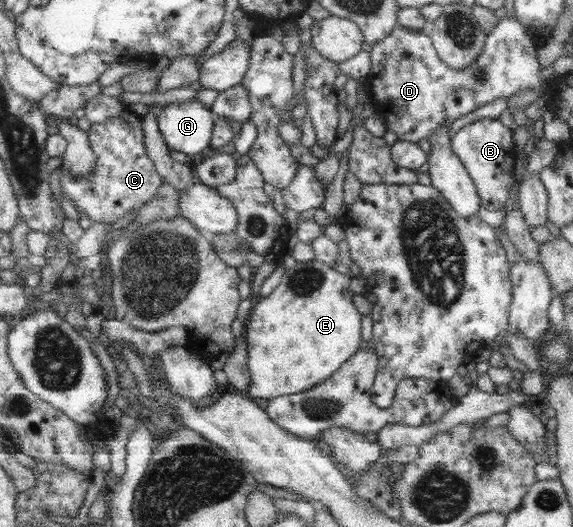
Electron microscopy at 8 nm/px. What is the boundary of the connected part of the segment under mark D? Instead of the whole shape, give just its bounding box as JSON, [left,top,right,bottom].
[362,18,540,143]

